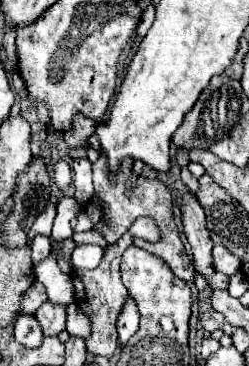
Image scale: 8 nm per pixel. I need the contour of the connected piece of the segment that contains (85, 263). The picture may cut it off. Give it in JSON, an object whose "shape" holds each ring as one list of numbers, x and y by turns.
{"shape":[[78,245,72,253,74,269,94,269,104,255,104,249,98,245]]}

